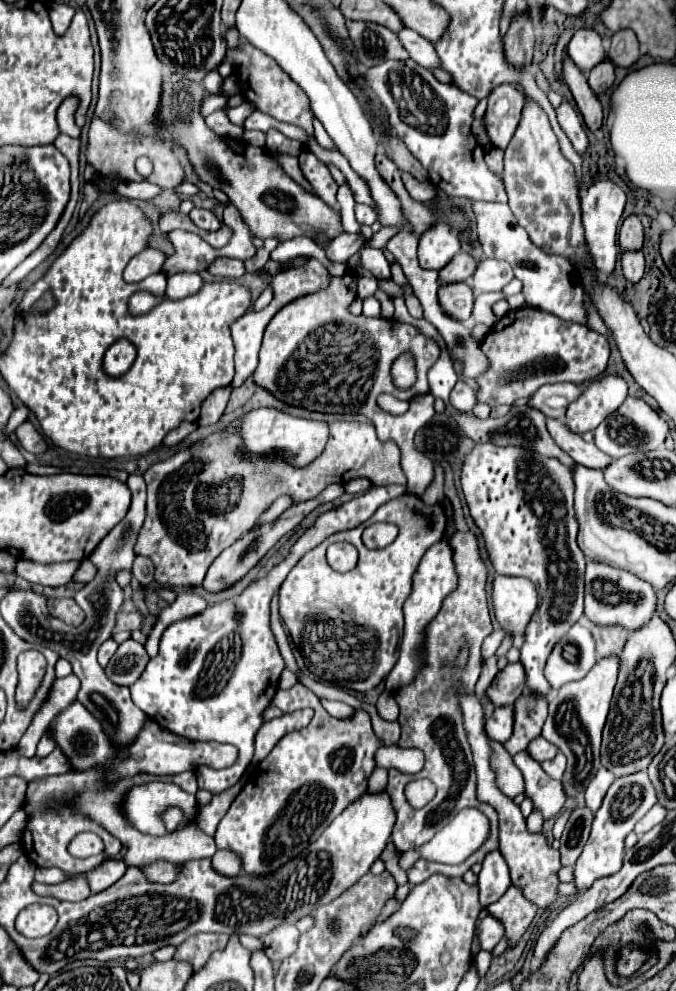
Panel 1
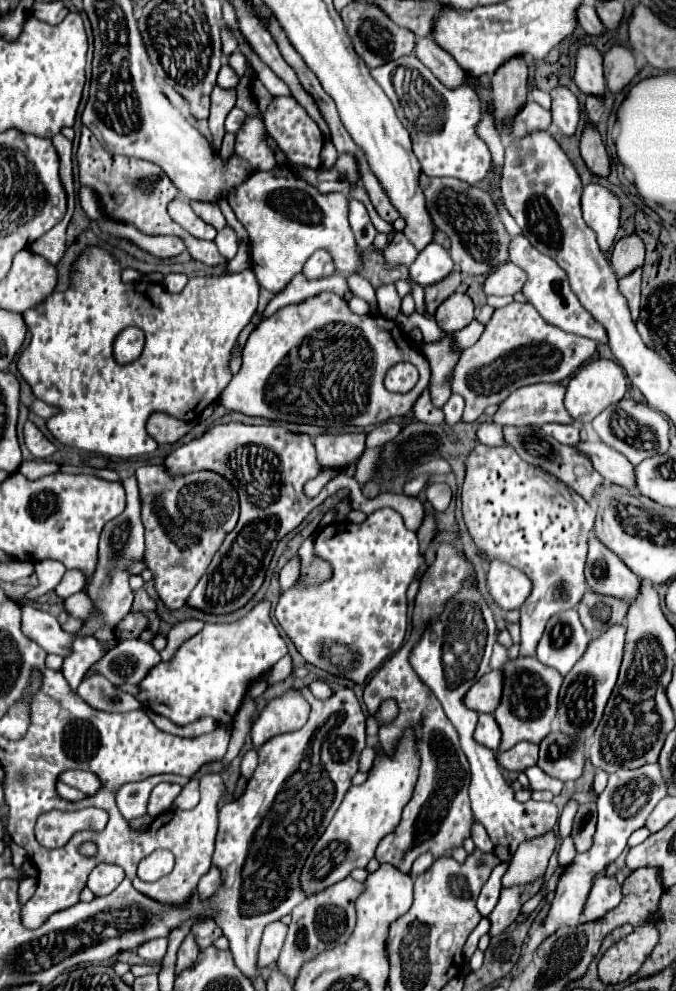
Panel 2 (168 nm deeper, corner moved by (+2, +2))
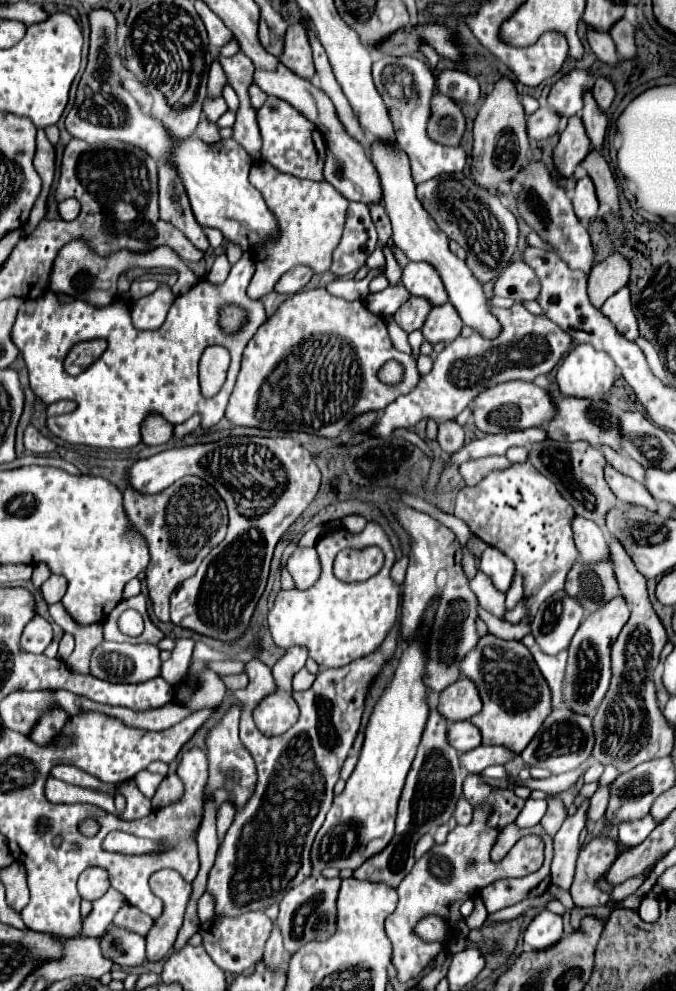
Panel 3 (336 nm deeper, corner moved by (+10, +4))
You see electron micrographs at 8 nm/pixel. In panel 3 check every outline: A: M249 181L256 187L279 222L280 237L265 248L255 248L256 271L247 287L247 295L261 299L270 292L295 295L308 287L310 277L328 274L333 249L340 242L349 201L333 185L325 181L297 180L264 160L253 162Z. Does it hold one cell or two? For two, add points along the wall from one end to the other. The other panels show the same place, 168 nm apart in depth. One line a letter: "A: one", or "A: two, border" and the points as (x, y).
A: two, border (315, 275), (308, 267), (298, 264), (290, 268), (275, 283), (274, 290)

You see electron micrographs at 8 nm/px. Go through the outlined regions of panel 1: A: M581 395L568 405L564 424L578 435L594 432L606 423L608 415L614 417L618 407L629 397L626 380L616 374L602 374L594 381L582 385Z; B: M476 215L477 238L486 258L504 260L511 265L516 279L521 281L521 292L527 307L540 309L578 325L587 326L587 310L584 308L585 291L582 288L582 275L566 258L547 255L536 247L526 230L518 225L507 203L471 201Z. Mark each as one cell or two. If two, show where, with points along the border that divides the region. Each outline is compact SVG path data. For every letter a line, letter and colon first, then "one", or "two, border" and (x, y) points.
A: one
B: one

